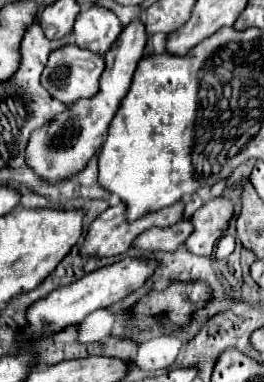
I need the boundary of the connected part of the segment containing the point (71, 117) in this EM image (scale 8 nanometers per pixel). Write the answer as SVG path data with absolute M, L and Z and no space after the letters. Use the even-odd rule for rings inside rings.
M133 20L123 28L117 42L105 54L107 66L101 76L99 94L69 106L69 110L59 114L53 122L43 126L41 130L35 130L27 146L27 166L31 166L45 180L61 180L79 172L87 164L87 160L103 144L103 132L109 128L109 122L113 120L119 108L119 102L125 98L131 86L131 78L143 56L145 44L147 44L147 30L141 20Z

